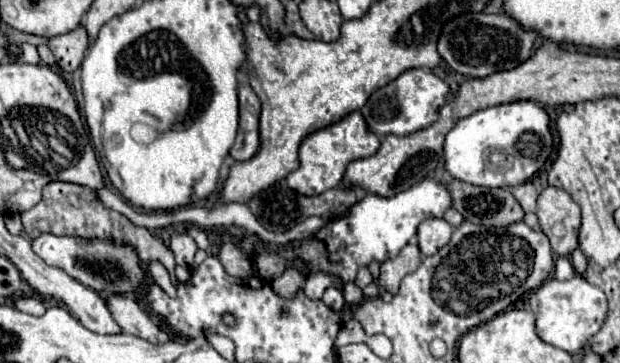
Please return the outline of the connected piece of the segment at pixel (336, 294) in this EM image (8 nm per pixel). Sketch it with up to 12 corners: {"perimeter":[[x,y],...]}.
{"perimeter":[[327,288],[321,298],[329,308],[341,310],[345,300],[335,288]]}

